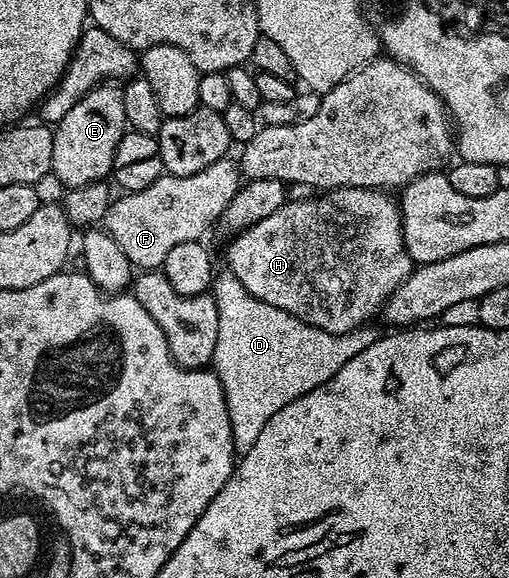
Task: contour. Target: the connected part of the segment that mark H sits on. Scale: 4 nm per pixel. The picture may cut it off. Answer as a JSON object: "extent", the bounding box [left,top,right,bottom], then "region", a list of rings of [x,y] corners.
{"extent":[225,188,416,337],"region":[[[336,188],[319,196],[318,201],[287,202],[276,214],[268,214],[268,218],[260,218],[251,228],[237,233],[226,248],[225,267],[252,298],[288,310],[288,314],[328,334],[349,337],[350,332],[381,313],[387,298],[408,279],[416,265],[404,242],[402,209],[389,191]]]}

